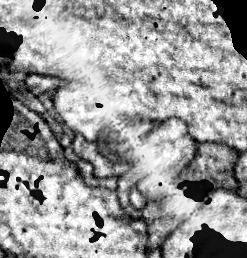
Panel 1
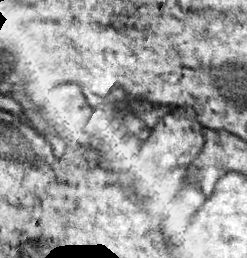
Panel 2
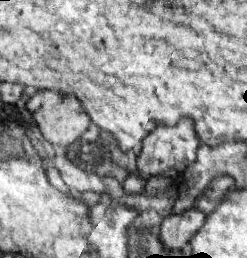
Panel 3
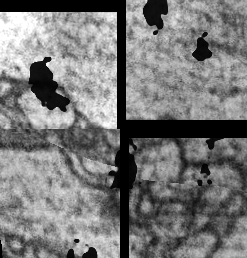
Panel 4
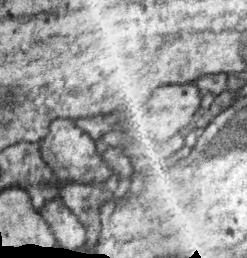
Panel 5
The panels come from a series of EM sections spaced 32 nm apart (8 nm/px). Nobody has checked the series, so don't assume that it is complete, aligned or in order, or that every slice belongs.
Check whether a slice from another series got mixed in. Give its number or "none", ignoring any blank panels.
none

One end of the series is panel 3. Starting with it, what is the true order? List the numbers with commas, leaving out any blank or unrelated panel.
3, 4, 1, 5, 2

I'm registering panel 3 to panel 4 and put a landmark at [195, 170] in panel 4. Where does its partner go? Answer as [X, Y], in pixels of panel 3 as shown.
[212, 149]

